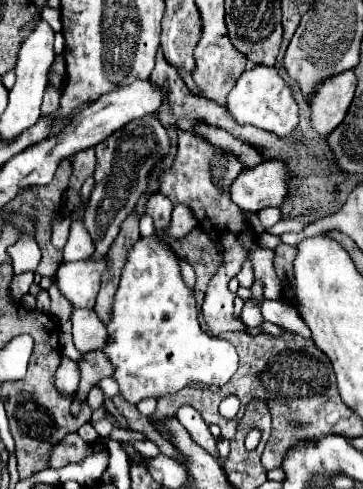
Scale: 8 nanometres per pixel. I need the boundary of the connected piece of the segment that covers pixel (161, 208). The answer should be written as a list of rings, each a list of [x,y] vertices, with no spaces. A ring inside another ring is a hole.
[[[156,193],[148,199],[146,205],[146,213],[154,219],[154,227],[156,229],[166,229],[170,225],[170,213],[172,213],[172,203],[168,197],[164,197],[162,193]]]

